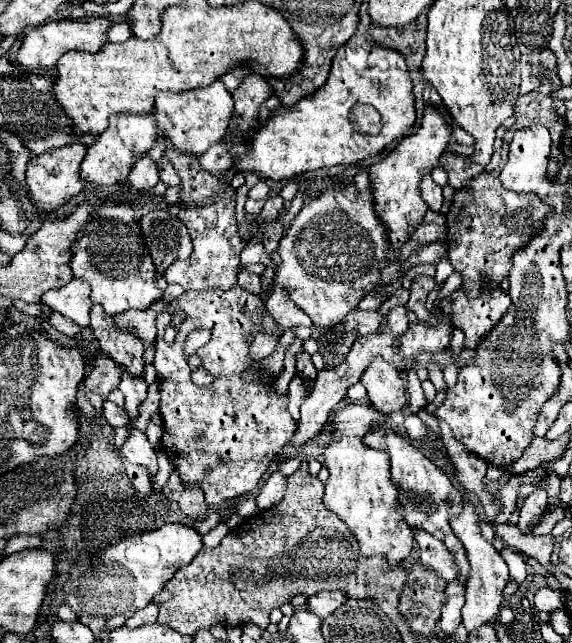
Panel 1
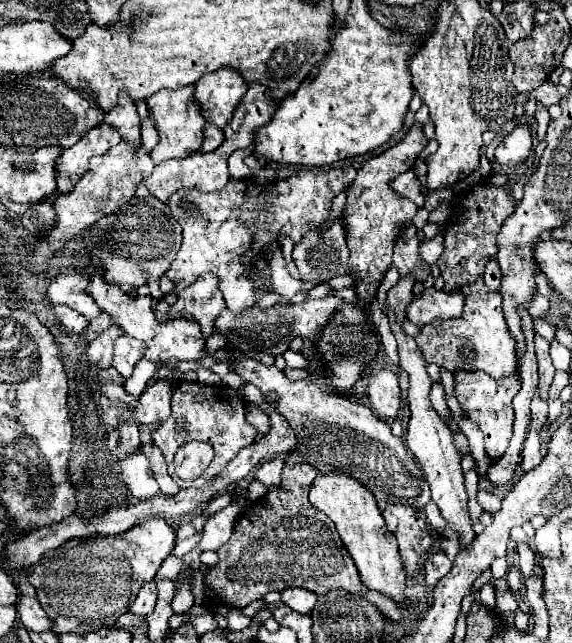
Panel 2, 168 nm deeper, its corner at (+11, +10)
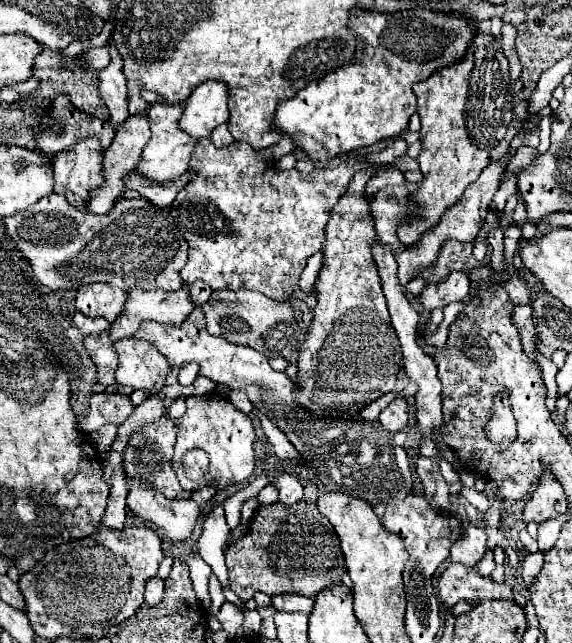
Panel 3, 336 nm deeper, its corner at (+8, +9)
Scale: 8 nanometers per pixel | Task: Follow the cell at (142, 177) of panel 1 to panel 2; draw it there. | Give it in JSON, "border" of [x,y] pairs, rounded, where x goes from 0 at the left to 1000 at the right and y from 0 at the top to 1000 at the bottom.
{"border":[[[220,143],[210,146],[206,165],[185,174],[182,190],[192,190],[196,196],[203,196],[217,221],[224,221],[227,227],[245,227],[245,187],[238,177],[238,165],[231,162]]]}

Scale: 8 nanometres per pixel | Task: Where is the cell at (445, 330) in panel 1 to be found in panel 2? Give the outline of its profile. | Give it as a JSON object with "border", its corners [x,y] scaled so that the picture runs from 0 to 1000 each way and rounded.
{"border":[[[745,448],[734,463],[724,463],[713,473],[710,495],[720,504],[745,507],[783,495],[801,495],[808,488],[808,476],[811,476],[811,457],[804,451],[780,457],[762,448]]]}

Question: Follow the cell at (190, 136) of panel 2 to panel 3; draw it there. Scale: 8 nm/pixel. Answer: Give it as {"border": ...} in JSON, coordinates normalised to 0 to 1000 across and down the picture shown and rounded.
{"border":[[[274,157],[264,170],[260,170],[260,191],[264,191],[264,219],[250,229],[247,247],[243,247],[243,263],[236,263],[243,272],[267,278],[267,281],[306,281],[309,275],[316,275],[327,260],[330,260],[330,247],[334,247],[334,235],[344,226],[344,216],[337,216],[334,210],[327,210],[323,204],[313,201],[313,185],[316,185],[316,163],[295,163],[292,157]]]}

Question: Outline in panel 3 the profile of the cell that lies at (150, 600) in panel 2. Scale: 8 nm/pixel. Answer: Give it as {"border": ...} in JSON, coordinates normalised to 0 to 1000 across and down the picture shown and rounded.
{"border":[[[271,894],[253,907],[253,938],[271,944],[278,935],[285,935],[285,900]]]}

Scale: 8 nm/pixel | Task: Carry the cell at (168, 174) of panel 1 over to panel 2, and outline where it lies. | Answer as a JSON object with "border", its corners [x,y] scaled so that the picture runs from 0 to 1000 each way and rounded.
{"border":[[[255,187],[255,190],[248,193],[248,230],[259,233],[259,240],[262,240],[262,236],[269,233],[269,227],[273,227],[273,221],[276,221],[276,208],[273,208],[266,190]]]}

